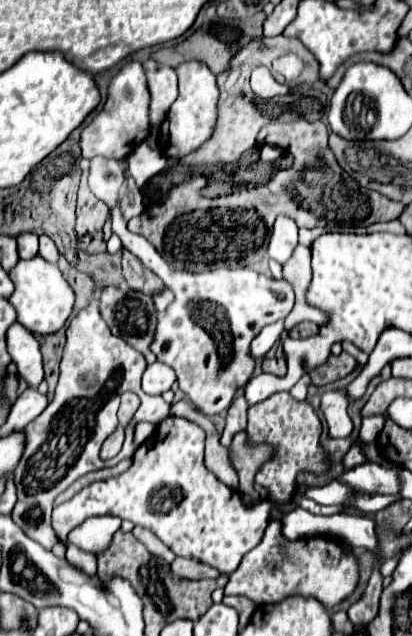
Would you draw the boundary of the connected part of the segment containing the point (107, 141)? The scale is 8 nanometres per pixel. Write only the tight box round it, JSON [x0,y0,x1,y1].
[80,61,150,159]

